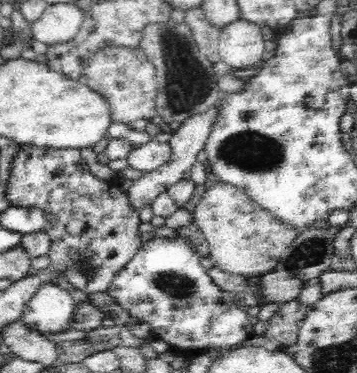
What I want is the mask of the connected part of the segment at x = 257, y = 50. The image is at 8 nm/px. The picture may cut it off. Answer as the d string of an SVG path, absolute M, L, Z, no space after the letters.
M240 19L222 29L218 51L221 60L234 70L248 69L262 59L264 43L260 27Z

